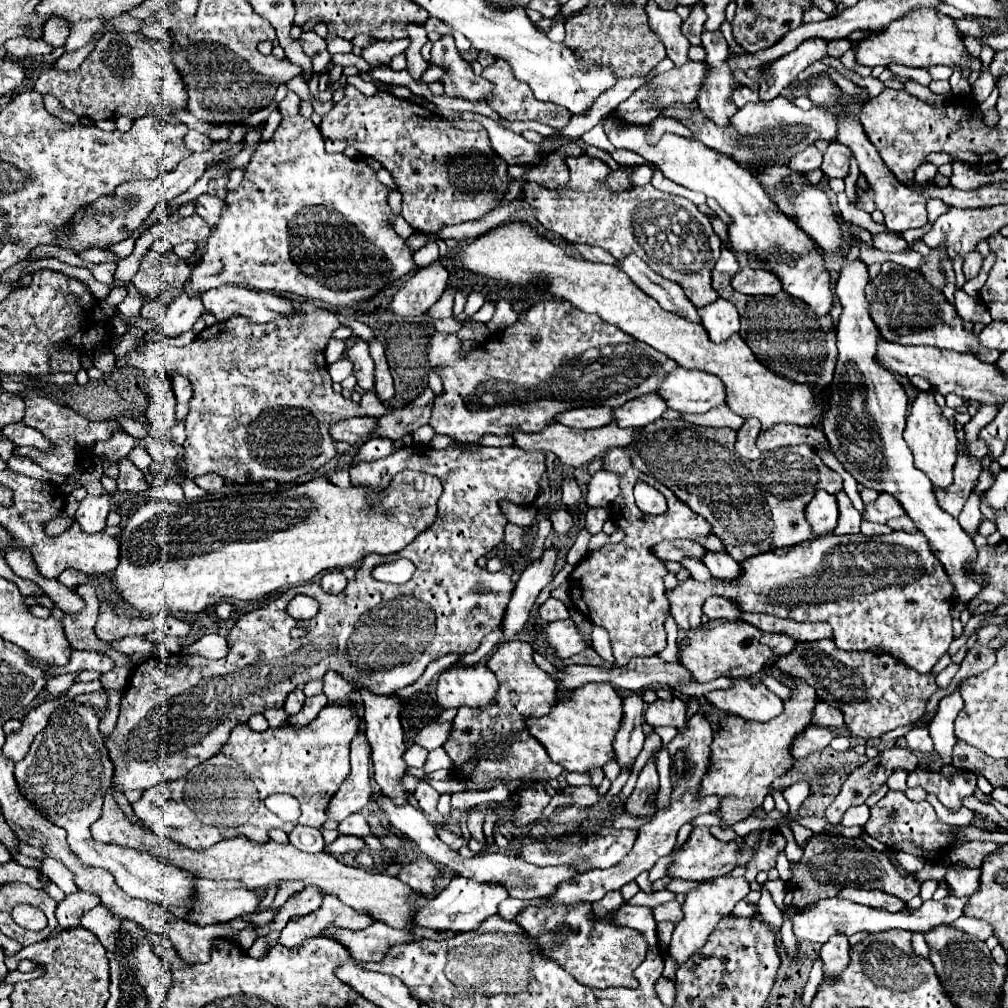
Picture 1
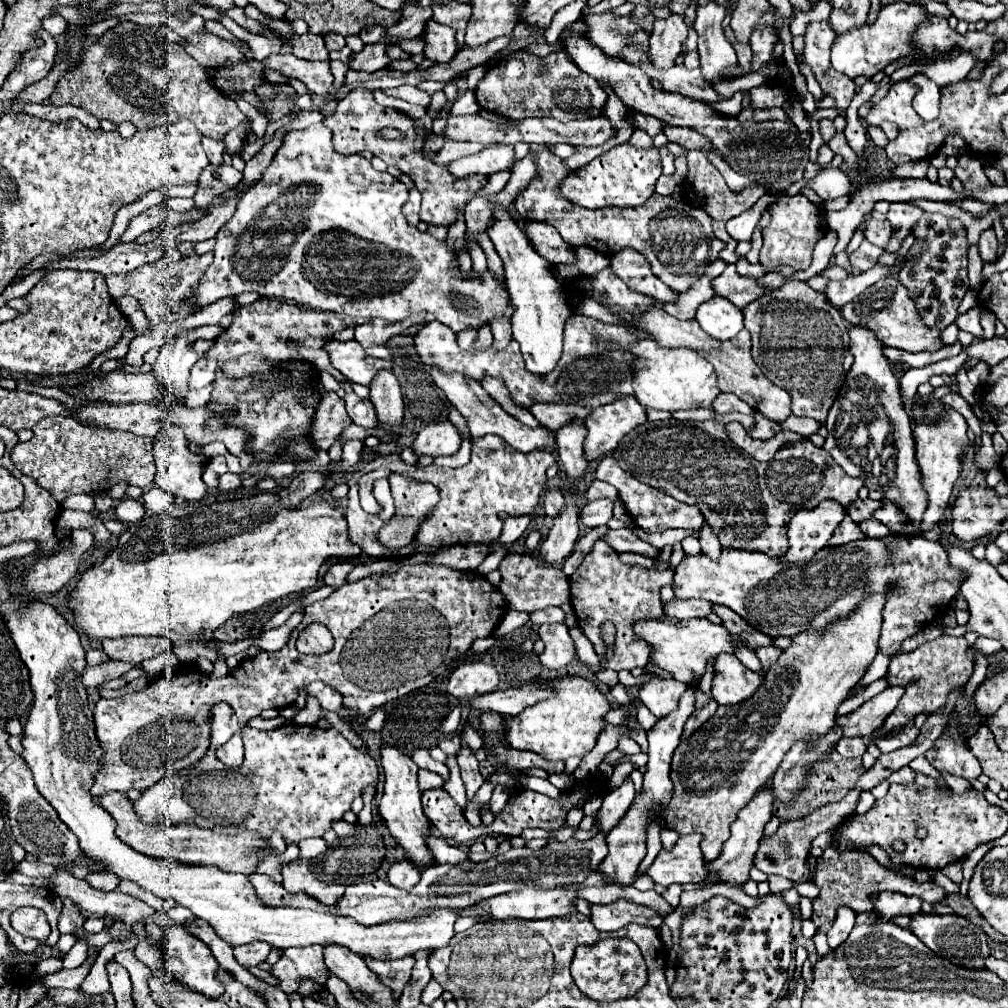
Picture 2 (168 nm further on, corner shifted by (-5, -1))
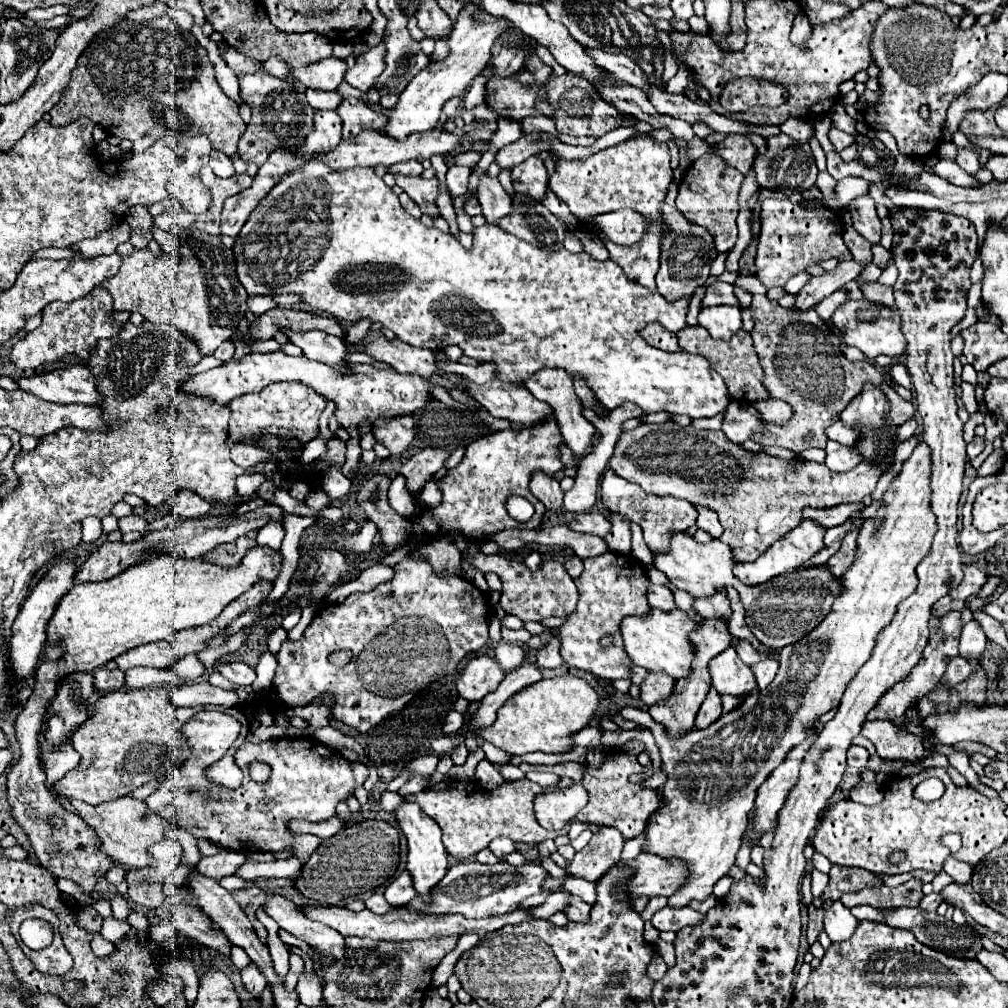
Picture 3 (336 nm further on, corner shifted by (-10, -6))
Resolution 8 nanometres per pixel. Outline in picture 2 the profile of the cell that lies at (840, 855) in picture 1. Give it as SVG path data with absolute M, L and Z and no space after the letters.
M833 843L819 857L815 871L811 873L811 881L819 887L819 897L813 899L813 917L811 917L817 927L825 921L833 921L839 907L849 907L855 913L871 911L873 905L869 903L869 895L877 893L877 891L897 891L897 893L903 893L903 895L915 895L921 901L929 901L929 903L941 901L947 895L933 881L919 883L913 877L905 877L901 873L885 869L867 851L853 849L853 847L851 849L839 849Z

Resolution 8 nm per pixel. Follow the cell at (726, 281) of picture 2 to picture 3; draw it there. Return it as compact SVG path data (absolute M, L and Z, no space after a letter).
M714 282L712 286L706 288L706 294L702 298L702 308L708 306L718 306L718 304L730 304L730 306L738 306L738 300L732 294L732 284L726 282Z

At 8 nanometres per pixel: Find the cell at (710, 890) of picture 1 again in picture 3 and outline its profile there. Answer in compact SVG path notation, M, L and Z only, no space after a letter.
M808 728L808 738L794 746L784 762L766 778L766 782L758 788L758 796L756 796L756 828L752 834L748 834L744 838L746 840L752 840L752 838L758 838L762 832L772 832L776 828L776 816L778 816L778 810L784 806L790 790L796 786L798 782L798 770L800 770L800 764L806 756L806 752L810 750L810 746L814 744L816 736L818 736L818 730L816 728Z

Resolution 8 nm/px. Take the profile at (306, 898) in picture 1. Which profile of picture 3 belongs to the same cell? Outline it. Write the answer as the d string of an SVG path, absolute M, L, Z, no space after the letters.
M248 966L246 970L242 970L240 972L242 974L242 984L244 984L244 988L252 994L252 998L260 998L260 994L264 992L264 988L266 988L266 980L262 978L262 974L258 974L258 968L256 966Z

